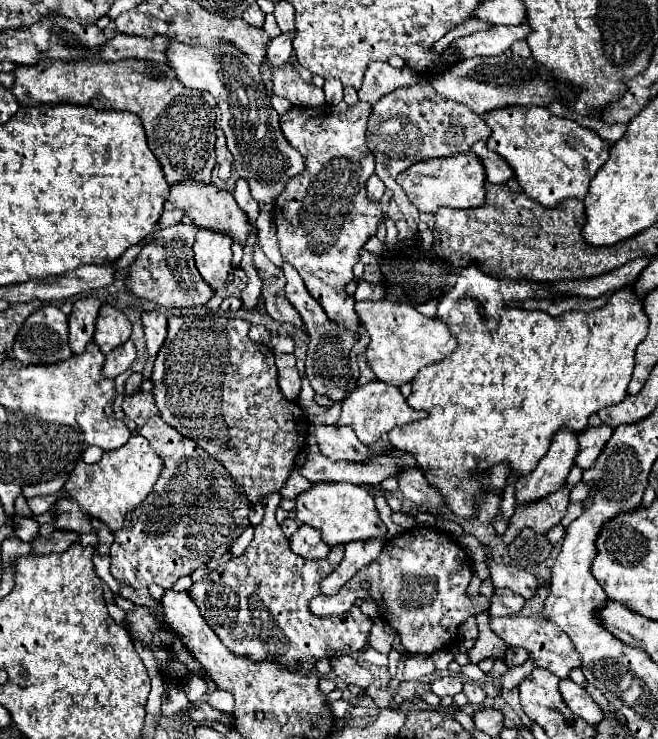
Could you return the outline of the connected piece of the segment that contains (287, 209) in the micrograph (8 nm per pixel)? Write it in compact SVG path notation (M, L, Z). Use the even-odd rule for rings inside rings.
M343 101L337 103L337 105L325 103L323 107L293 107L291 111L283 113L283 115L281 115L281 129L283 129L283 135L285 135L285 139L303 155L305 169L303 169L297 177L291 177L291 179L287 181L285 191L277 197L277 201L275 201L275 205L273 205L273 209L275 209L275 227L277 227L277 233L275 233L275 235L277 235L277 243L279 243L279 251L281 251L283 259L285 259L287 263L291 263L291 265L299 271L299 275L301 275L303 281L305 281L307 291L311 293L313 299L317 299L317 301L321 303L321 307L323 307L323 311L327 313L327 317L329 317L333 323L337 323L339 327L349 329L349 331L353 331L353 333L357 333L357 335L359 335L359 319L357 319L357 315L355 315L355 311L353 311L355 299L353 299L351 295L347 295L345 285L351 283L351 281L355 279L355 275L353 275L353 265L359 261L359 251L361 251L361 247L365 245L365 241L367 241L371 235L375 235L377 223L379 223L381 217L383 217L381 205L369 201L367 195L365 195L365 183L367 183L367 179L369 179L369 177L373 175L373 171L375 171L375 159L373 159L371 151L367 149L367 141L365 141L365 129L367 129L367 117L369 117L369 113L371 113L371 105L369 105L369 103L357 103L357 105L351 107L351 105L343 103Z

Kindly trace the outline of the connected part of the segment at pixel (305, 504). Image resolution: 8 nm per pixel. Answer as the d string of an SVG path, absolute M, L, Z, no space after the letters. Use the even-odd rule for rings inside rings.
M311 483L311 487L297 495L297 507L295 507L295 519L303 525L309 525L317 531L321 531L321 539L327 545L335 543L351 543L361 539L373 539L373 537L385 537L387 527L379 519L379 511L375 509L375 501L367 489L355 483Z

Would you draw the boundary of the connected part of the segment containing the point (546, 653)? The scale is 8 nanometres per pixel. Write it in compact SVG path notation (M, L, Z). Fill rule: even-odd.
M493 617L491 619L491 629L507 645L525 647L529 651L531 659L535 659L537 667L545 667L561 679L567 677L573 667L579 667L579 653L575 651L571 639L563 631L559 631L559 627L555 627L553 623L549 623L545 619L535 621L535 617Z

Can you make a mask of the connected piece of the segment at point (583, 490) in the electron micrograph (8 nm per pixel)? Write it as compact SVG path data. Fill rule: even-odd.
M580 481L570 491L570 502L575 503L585 500L588 497L590 490L589 485L585 485L585 483L581 483Z

